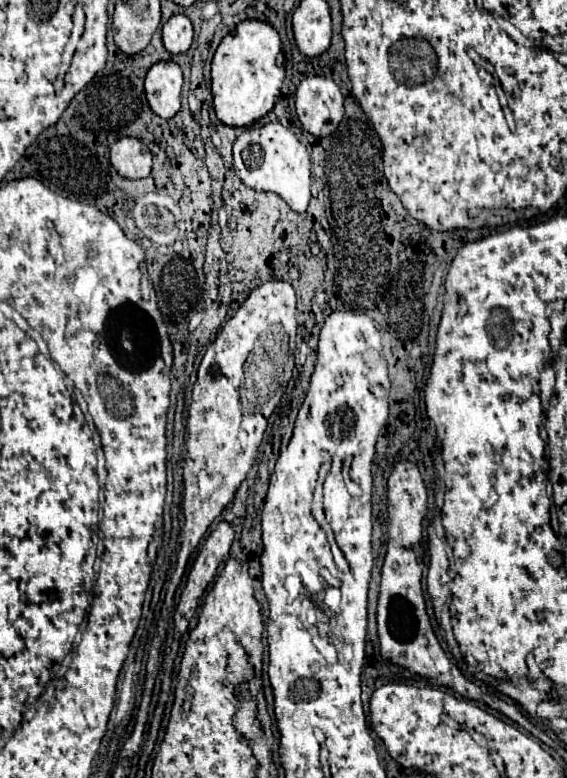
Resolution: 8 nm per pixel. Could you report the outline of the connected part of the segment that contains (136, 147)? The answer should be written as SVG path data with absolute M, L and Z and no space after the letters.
M120 138L110 146L110 164L120 176L142 180L152 172L152 154L138 138Z

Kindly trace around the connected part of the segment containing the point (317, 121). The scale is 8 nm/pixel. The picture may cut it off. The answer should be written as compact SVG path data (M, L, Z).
M326 76L304 78L296 90L296 114L302 122L302 128L314 136L330 136L332 132L336 132L338 124L344 118L344 102L346 96L342 94L340 86Z

